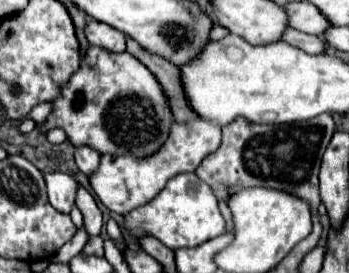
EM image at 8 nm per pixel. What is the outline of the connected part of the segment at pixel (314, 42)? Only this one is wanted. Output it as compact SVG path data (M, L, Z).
M288 28L286 34L282 34L282 42L294 44L296 48L302 48L308 54L322 54L324 48L326 48L326 44L324 44L324 40L320 36L310 36L310 34L292 30L292 28Z

